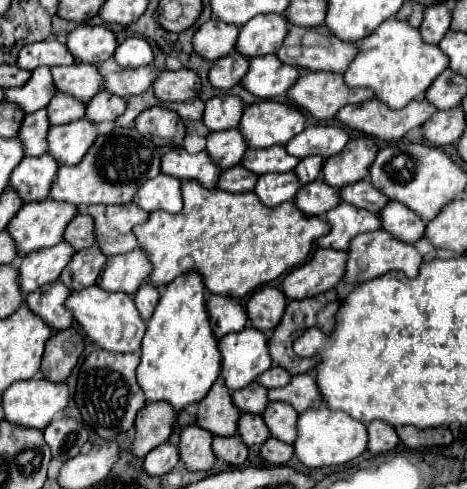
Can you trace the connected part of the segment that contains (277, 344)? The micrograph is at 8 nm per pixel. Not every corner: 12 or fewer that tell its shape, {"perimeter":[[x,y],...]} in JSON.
{"perimeter":[[335,290],[287,304],[269,338],[275,366],[291,376],[315,368],[291,344],[307,328],[331,330],[339,298]]}

